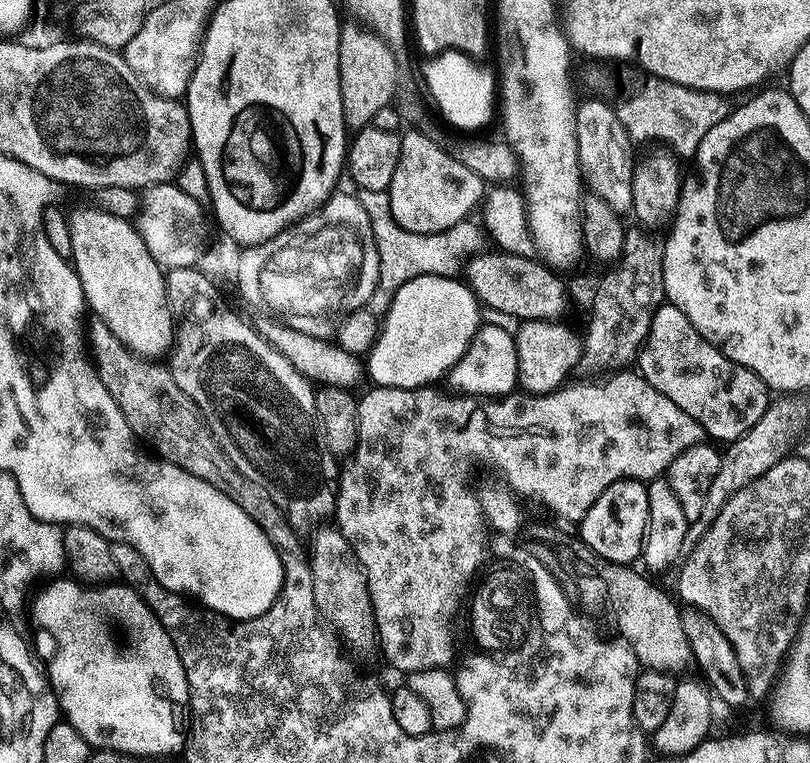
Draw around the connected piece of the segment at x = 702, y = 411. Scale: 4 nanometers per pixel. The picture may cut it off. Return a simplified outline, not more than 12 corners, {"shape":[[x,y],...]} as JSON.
{"shape":[[661,304],[638,371],[716,442],[770,403],[758,374]]}

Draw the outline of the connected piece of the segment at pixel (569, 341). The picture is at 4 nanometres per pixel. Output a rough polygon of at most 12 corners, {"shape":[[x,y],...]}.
{"shape":[[555,320],[515,329],[518,384],[554,392],[577,371],[584,341]]}

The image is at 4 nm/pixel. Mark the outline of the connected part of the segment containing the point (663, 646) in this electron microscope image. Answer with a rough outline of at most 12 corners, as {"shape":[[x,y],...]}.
{"shape":[[608,566],[619,639],[645,669],[692,660],[677,601],[632,566]]}

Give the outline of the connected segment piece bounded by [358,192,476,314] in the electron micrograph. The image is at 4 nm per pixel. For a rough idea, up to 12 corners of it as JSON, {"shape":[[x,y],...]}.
{"shape":[[360,192],[380,277],[366,305],[383,313],[410,278],[447,276],[476,240],[468,220],[434,234],[392,221],[387,192]]}

